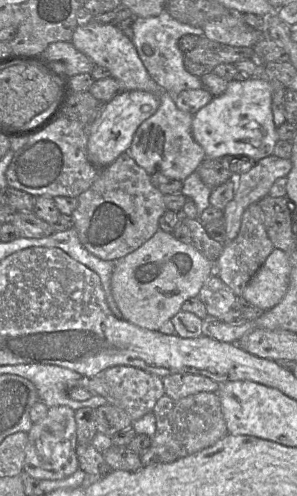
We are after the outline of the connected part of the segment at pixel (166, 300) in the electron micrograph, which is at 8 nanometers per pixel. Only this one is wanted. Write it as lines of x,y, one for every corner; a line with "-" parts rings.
161,229
137,250
113,261
116,261
116,266
111,276
111,292
122,313
122,319
152,331
160,331
166,321
181,311
181,306
186,300
198,295
206,280
213,275
213,264
216,263
206,259
193,244
184,244
172,233

